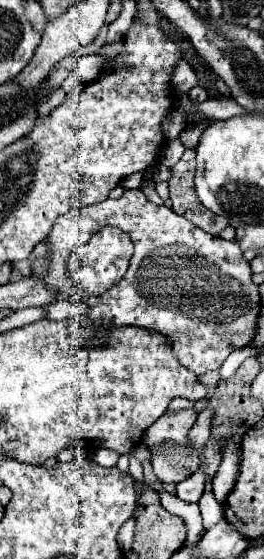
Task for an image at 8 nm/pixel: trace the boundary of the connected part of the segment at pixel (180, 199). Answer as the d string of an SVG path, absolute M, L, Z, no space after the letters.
M185 149L183 157L179 163L171 169L171 179L169 179L169 189L171 189L171 209L195 223L197 227L209 231L211 235L219 235L227 225L229 219L223 215L217 215L209 211L205 205L201 205L193 181L195 181L195 151Z

